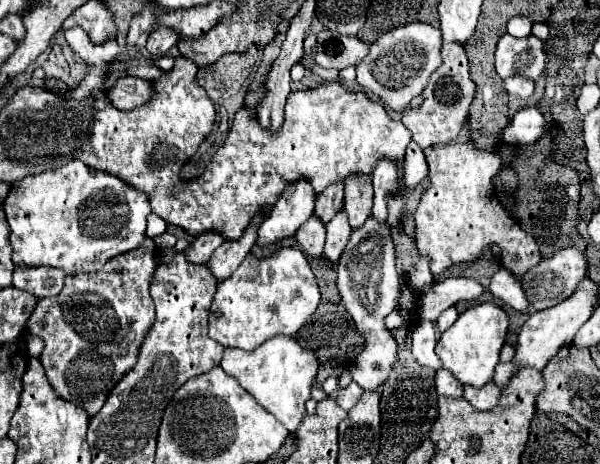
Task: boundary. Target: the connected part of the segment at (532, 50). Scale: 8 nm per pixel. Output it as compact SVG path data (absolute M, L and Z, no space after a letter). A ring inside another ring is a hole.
M505 33L495 51L495 71L501 79L509 79L515 75L527 77L533 83L541 77L545 69L545 51L543 41L535 35L517 39Z

